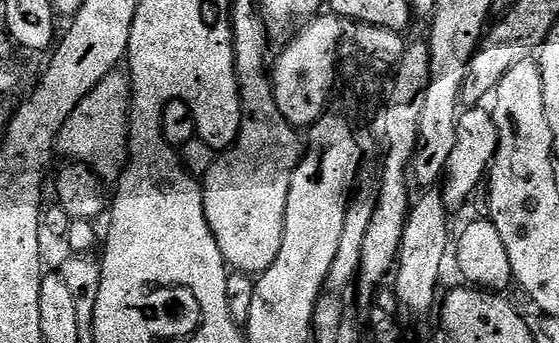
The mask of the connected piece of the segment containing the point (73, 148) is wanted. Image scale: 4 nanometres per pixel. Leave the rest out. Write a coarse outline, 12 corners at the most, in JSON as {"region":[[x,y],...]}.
{"region":[[115,70],[72,110],[56,141],[99,177],[126,158],[130,82]]}

